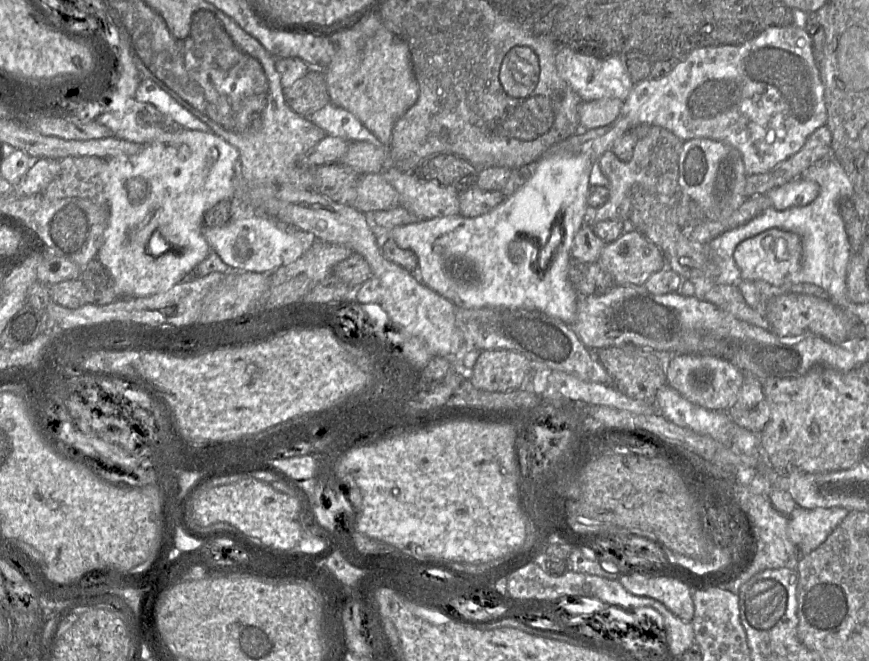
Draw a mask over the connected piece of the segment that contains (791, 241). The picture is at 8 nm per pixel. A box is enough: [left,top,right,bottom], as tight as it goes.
[733,228,802,286]

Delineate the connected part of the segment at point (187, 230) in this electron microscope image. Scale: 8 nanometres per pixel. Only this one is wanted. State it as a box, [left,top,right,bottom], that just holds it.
[96,128,238,298]

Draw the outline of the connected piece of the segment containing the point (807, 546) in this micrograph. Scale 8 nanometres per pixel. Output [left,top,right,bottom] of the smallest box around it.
[787,506,849,556]

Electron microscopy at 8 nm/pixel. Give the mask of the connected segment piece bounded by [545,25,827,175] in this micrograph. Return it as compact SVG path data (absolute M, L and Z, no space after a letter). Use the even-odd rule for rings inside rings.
M794 25L770 27L739 45L697 49L676 63L667 76L634 83L613 123L592 130L580 130L550 147L545 155L587 154L598 159L632 127L647 124L666 128L682 141L708 138L725 142L740 152L746 174L753 175L765 173L791 157L816 129L826 123L825 89L814 58L811 37L805 29Z

